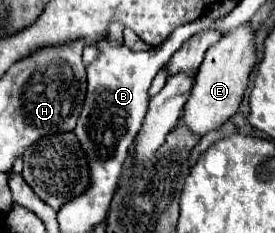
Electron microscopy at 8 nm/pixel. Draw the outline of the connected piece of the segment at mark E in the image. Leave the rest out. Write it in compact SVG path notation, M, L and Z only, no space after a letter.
M246 25L222 35L218 45L212 45L206 51L204 61L198 69L198 77L194 79L190 99L186 101L182 117L180 117L194 135L204 137L210 131L220 129L238 111L238 105L246 91L248 75L250 75L254 63L256 63L254 31L250 31Z

